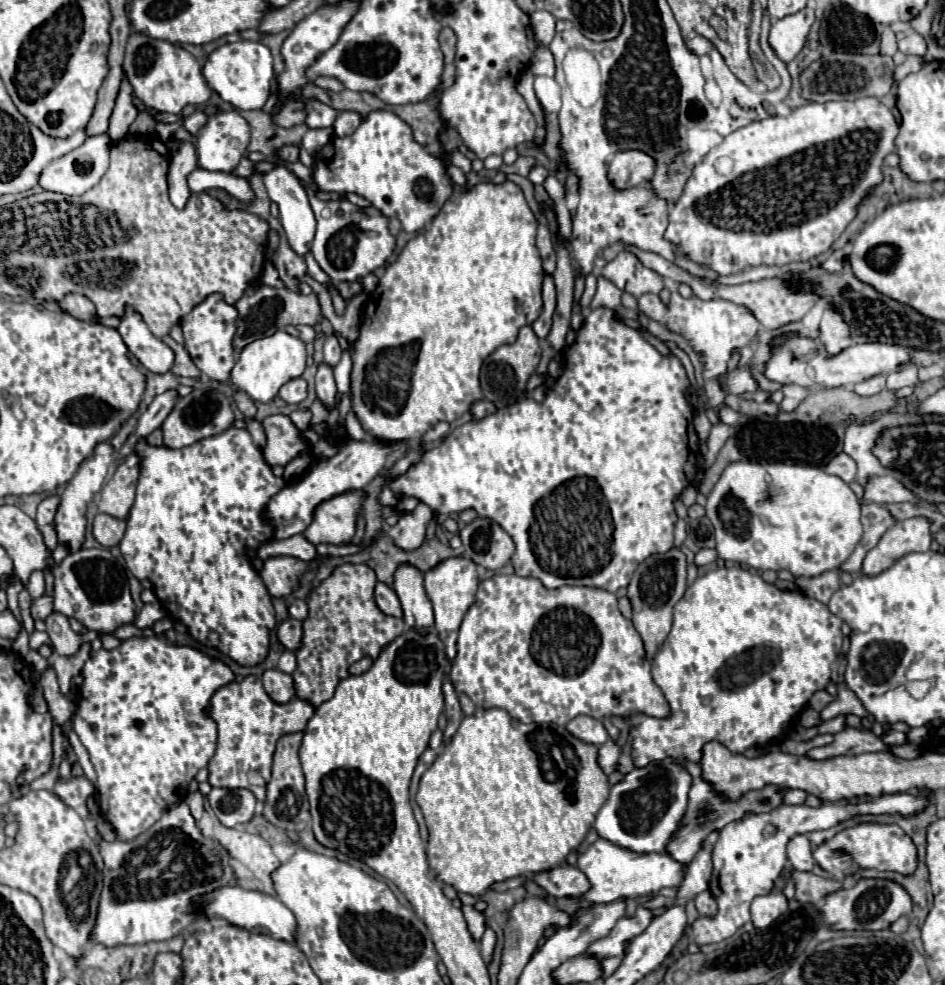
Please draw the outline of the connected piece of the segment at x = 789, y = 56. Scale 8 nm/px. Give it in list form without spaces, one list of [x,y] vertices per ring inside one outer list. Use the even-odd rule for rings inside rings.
[[[804,7],[800,13],[788,15],[772,25],[768,43],[780,61],[790,63],[800,53],[812,23],[814,23],[814,9]]]

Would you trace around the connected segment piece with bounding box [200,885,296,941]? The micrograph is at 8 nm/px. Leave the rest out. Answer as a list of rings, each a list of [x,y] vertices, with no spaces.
[[[230,885],[224,889],[218,889],[216,893],[204,895],[200,897],[206,901],[206,915],[212,919],[228,919],[232,925],[244,927],[252,933],[262,933],[262,935],[270,935],[276,939],[286,939],[286,941],[294,941],[294,933],[296,933],[296,919],[292,915],[292,911],[288,907],[284,907],[276,897],[264,895],[260,891],[246,891],[238,885]]]

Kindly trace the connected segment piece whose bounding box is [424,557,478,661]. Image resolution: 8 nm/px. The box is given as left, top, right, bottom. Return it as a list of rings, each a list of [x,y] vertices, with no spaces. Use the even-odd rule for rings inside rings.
[[[466,557],[446,559],[438,567],[424,573],[424,589],[426,589],[428,599],[432,601],[432,607],[434,607],[436,633],[438,633],[440,641],[444,643],[446,657],[452,661],[456,657],[456,639],[458,639],[458,629],[460,629],[462,617],[468,611],[468,607],[472,605],[476,589],[478,589],[476,565],[472,561],[468,561]]]

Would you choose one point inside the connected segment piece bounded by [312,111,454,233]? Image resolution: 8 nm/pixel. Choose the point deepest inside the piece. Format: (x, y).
(381, 161)

